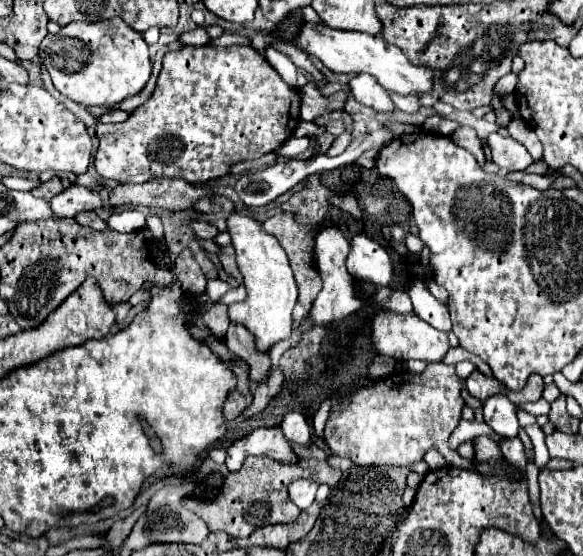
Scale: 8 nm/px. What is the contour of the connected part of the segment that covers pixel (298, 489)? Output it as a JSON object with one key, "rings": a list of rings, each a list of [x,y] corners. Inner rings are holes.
{"rings":[[[296,479],[296,481],[292,481],[288,485],[288,495],[290,495],[290,501],[296,503],[300,509],[308,509],[314,503],[316,489],[318,489],[318,483],[316,481]]]}

